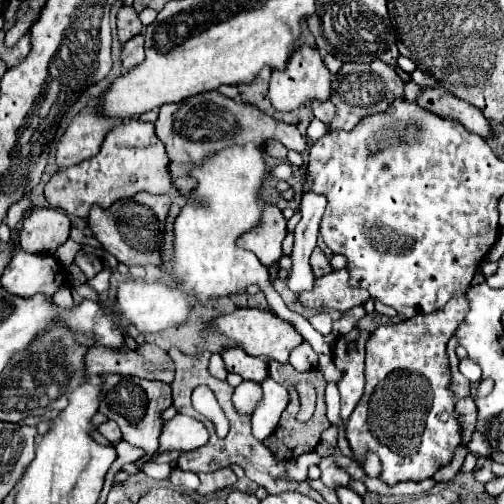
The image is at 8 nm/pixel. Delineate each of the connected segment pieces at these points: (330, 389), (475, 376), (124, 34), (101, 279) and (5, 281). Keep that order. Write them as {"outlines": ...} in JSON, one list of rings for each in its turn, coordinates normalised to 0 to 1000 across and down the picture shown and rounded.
{"outlines":[[[[649,760],[645,768],[645,800],[649,800],[649,831],[665,843],[673,843],[673,776],[665,760]]],[[[919,712],[919,716],[911,720],[911,736],[915,736],[935,760],[954,756],[954,728],[946,728],[946,720],[938,720],[938,716],[931,716],[931,712]]],[[[244,10],[232,26],[232,69],[240,85],[252,85],[268,69],[284,62],[284,46],[276,38],[276,26],[260,10]]],[[[204,534],[185,554],[175,556],[169,565],[188,573],[196,583],[202,583],[216,573],[218,546],[220,540],[214,534]]],[[[34,498],[2,546],[6,573],[38,589],[65,589],[69,581],[101,589],[125,558],[129,538],[105,506],[54,498]]]]}

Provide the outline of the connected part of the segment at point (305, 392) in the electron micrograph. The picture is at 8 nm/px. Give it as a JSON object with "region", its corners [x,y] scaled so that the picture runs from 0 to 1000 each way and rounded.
{"region":[[[593,760],[589,764],[589,780],[593,780],[597,806],[587,829],[597,837],[605,837],[623,819],[627,808],[627,776],[615,760]]]}

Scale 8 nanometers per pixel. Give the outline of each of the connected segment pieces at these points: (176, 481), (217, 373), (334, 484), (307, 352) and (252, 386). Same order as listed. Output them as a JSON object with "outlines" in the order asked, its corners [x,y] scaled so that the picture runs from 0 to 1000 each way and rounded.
{"outlines":[[[[355,927],[343,931],[343,938],[339,938],[335,950],[339,950],[339,958],[343,958],[347,966],[355,966],[355,970],[391,974],[391,966],[395,966],[395,946],[391,946],[387,938],[379,938],[379,935],[359,935]]],[[[435,700],[421,702],[413,732],[419,744],[438,754],[446,754],[452,744],[442,712]]],[[[641,911],[637,923],[637,954],[653,966],[653,970],[669,970],[669,966],[688,966],[692,962],[692,942],[669,927],[669,919],[661,911]]],[[[601,677],[597,685],[589,685],[589,688],[577,696],[573,720],[577,720],[589,736],[617,736],[617,732],[629,732],[629,704],[625,704],[625,696]]],[[[482,756],[474,768],[466,768],[462,800],[470,815],[478,819],[502,819],[510,796],[518,792],[518,764],[502,756]]]]}

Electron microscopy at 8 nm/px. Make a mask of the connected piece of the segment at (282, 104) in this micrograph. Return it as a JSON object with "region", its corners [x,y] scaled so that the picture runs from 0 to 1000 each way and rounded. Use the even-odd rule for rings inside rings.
{"region":[[[593,93],[573,125],[565,141],[542,141],[538,145],[538,161],[534,161],[534,196],[538,208],[550,220],[585,220],[593,212],[601,212],[609,200],[649,200],[657,188],[657,145],[645,133],[641,117],[633,113],[633,101],[621,93]]]}

